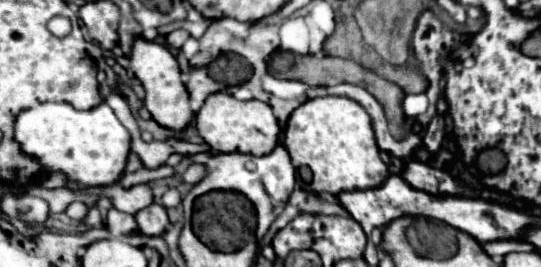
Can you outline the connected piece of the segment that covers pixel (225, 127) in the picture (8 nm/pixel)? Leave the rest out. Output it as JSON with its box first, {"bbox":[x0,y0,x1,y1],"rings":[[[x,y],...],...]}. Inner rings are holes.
{"bbox":[196,92,280,156],"rings":[[[216,92],[206,98],[202,110],[196,114],[196,130],[204,138],[204,142],[220,154],[242,152],[252,156],[264,156],[272,152],[280,138],[278,120],[274,118],[272,108],[266,102],[260,100],[242,102],[226,92]]]}

